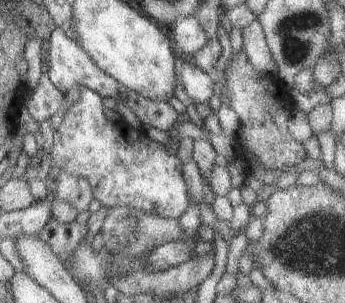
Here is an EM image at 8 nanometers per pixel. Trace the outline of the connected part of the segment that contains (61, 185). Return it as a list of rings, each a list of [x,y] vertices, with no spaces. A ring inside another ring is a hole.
[[[61,170],[54,179],[53,198],[69,202],[79,213],[87,210],[93,194],[84,179]]]

